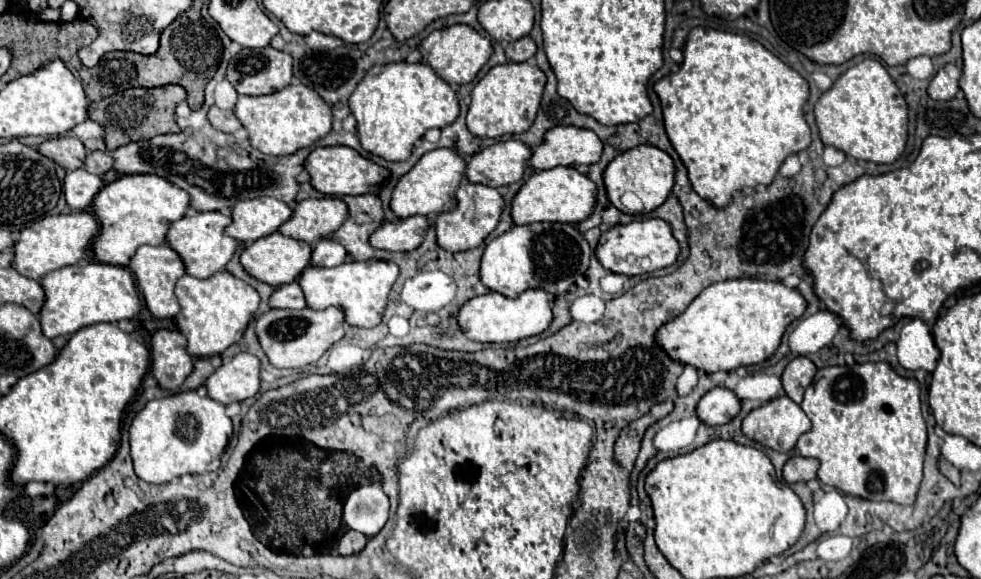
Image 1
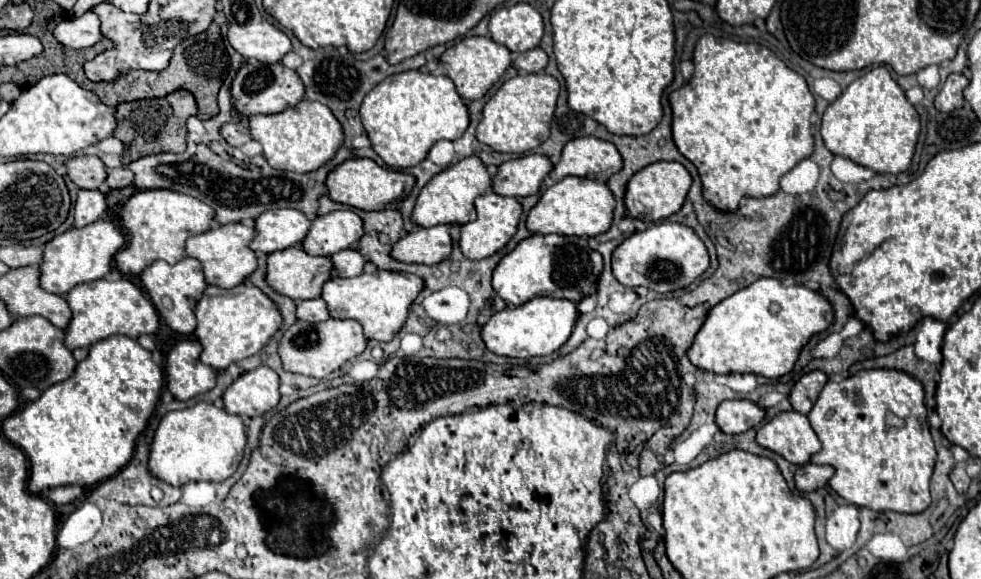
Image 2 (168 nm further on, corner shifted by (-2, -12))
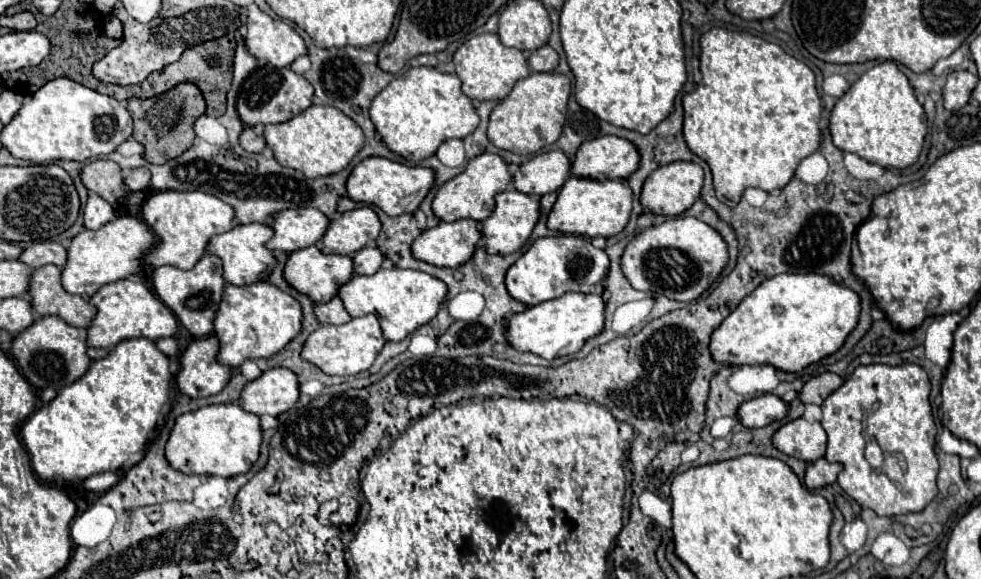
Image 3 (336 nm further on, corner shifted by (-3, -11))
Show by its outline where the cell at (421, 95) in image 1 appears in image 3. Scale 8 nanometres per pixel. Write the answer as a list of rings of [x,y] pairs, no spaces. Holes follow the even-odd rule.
[[[412,67],[392,79],[386,89],[372,99],[370,119],[380,133],[382,143],[410,163],[432,157],[440,143],[450,137],[464,139],[480,123],[472,101],[460,89],[460,79],[434,67]]]

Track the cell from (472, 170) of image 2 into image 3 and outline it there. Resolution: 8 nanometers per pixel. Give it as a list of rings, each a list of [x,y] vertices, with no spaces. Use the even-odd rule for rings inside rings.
[[[482,153],[468,161],[468,167],[456,175],[454,179],[446,181],[432,199],[432,211],[440,221],[456,221],[456,219],[474,219],[484,221],[494,211],[494,195],[508,189],[512,183],[512,175],[508,173],[508,165],[502,157],[494,153]]]

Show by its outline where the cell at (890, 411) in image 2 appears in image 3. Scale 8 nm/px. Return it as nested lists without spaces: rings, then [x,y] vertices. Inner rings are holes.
[[[860,365],[836,391],[822,403],[822,427],[828,433],[826,461],[838,461],[844,469],[838,475],[838,485],[848,497],[878,515],[900,515],[922,511],[938,493],[936,475],[938,459],[934,453],[936,427],[928,401],[930,381],[920,365]]]

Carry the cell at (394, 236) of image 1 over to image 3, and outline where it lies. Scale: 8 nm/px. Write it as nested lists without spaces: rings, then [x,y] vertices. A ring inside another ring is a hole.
[[[458,219],[454,223],[440,221],[414,239],[412,255],[436,267],[458,267],[472,255],[480,237],[478,223],[472,219]]]

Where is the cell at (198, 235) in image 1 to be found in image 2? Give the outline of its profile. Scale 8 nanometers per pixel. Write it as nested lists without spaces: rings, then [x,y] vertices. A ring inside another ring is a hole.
[[[225,224],[213,226],[213,230],[205,234],[191,236],[187,240],[187,256],[197,258],[203,264],[207,284],[221,288],[235,288],[243,284],[257,268],[255,252],[249,248],[249,242],[257,236],[255,228],[245,224]]]

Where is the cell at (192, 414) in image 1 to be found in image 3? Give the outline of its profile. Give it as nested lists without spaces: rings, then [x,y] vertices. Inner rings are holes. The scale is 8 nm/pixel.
[[[238,403],[206,405],[184,413],[174,421],[166,443],[168,463],[184,475],[220,475],[234,477],[246,473],[258,459],[262,443],[260,419],[244,411]]]

